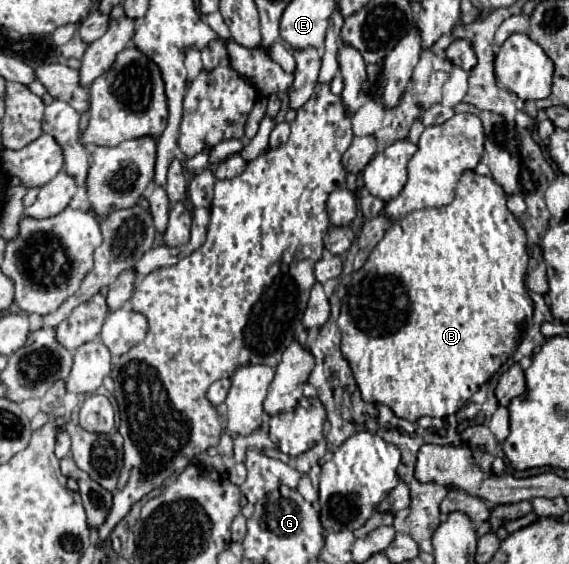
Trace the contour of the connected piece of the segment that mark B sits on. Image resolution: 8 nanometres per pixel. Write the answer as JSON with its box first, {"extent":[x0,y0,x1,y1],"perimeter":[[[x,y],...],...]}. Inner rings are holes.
{"extent":[337,171,533,421],"perimeter":[[[465,171],[461,175],[457,189],[455,189],[455,199],[449,205],[437,207],[437,209],[413,211],[405,219],[393,223],[387,229],[385,237],[371,251],[363,269],[359,271],[361,277],[353,279],[347,295],[343,297],[341,315],[337,321],[337,327],[341,331],[341,351],[343,351],[343,357],[349,361],[349,367],[355,375],[361,397],[369,403],[387,405],[397,417],[407,419],[407,421],[415,421],[425,415],[427,417],[447,417],[447,415],[457,413],[471,399],[471,395],[483,383],[487,383],[501,369],[501,365],[515,353],[513,349],[519,345],[526,320],[533,316],[533,301],[525,287],[527,259],[529,259],[529,255],[527,255],[525,231],[519,225],[519,221],[513,217],[513,213],[507,209],[505,191],[491,177],[477,175],[475,171]]]}

